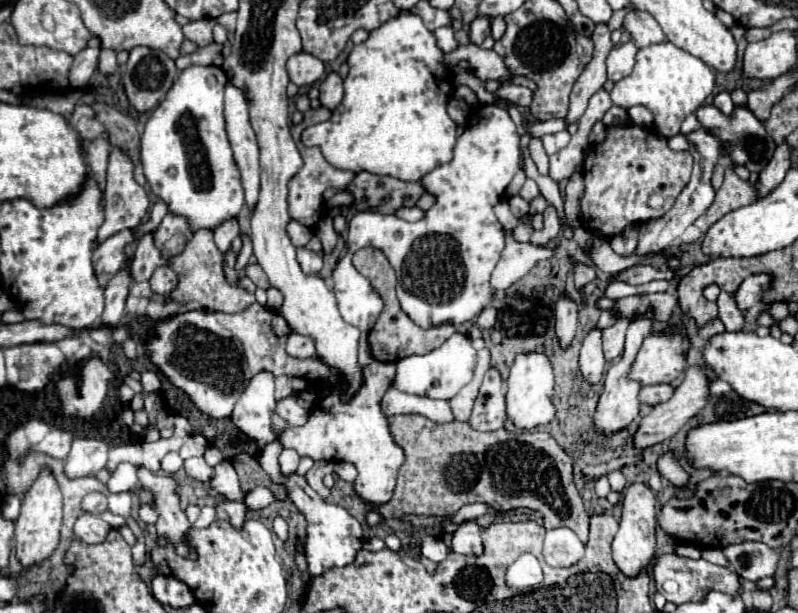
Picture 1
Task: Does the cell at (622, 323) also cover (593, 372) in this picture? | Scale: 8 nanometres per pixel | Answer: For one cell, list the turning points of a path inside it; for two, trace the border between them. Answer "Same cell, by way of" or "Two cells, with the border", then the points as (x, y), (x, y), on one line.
Two cells, with the border (603, 328), (603, 350), (605, 358), (607, 359), (607, 362), (609, 364)

